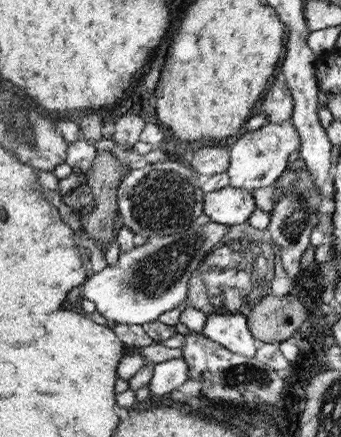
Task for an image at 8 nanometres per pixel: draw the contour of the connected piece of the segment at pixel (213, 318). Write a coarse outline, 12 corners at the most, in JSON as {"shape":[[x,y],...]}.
{"shape":[[241,313],[206,315],[202,333],[234,354],[257,357]]}

